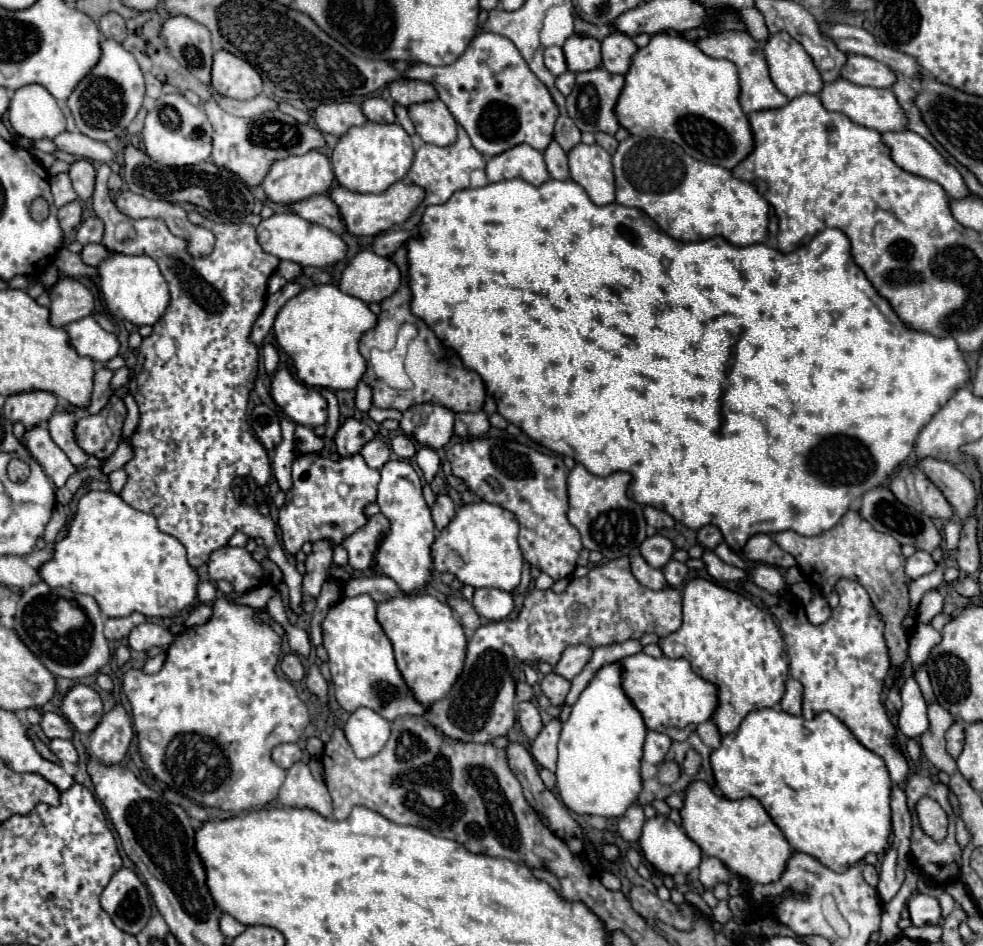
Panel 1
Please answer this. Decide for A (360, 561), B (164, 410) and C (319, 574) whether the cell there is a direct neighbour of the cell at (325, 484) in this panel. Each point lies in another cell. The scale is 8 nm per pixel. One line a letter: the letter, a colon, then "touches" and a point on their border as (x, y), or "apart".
A: touches (356, 530)
B: touches (279, 538)
C: touches (325, 540)

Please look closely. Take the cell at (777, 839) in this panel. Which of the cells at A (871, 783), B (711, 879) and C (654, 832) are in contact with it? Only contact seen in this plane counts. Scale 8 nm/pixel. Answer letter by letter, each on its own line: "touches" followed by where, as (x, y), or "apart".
A: touches (763, 808)
B: touches (721, 862)
C: touches (692, 840)

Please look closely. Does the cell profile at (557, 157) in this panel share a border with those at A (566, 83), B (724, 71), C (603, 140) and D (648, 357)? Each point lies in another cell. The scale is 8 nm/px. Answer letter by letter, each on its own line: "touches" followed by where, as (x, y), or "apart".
A: apart
B: apart
C: apart
D: touches (558, 179)

